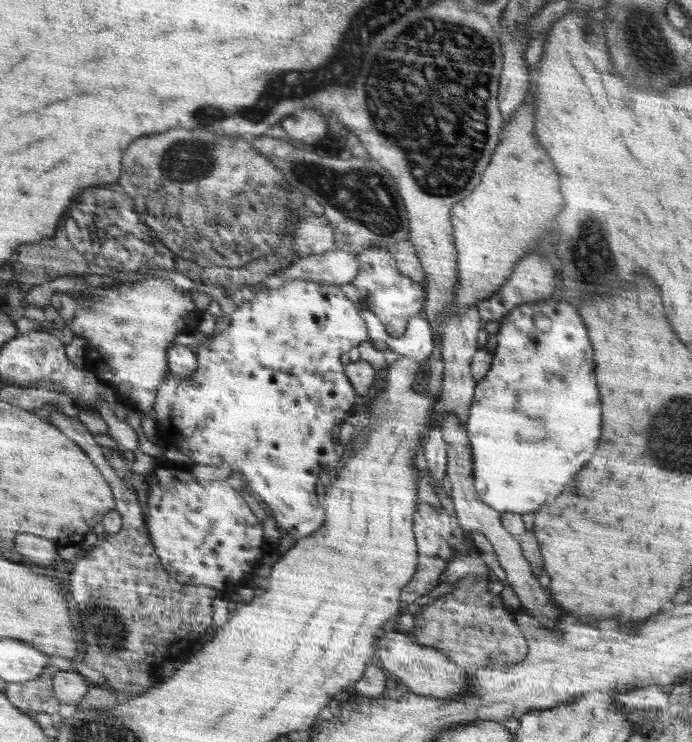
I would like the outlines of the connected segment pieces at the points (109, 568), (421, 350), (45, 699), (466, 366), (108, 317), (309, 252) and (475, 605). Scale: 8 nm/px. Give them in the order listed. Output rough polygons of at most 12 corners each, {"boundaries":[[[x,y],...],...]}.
{"boundaries":[[[94,436],[74,438],[122,528],[70,571],[86,666],[122,699],[212,624],[216,589],[172,580]],[[421,315],[411,316],[402,336],[387,346],[416,362],[433,353],[434,334]],[[50,665],[38,678],[8,682],[9,701],[33,717],[56,716],[61,702],[53,693]],[[476,306],[441,326],[444,382],[438,414],[468,420],[472,360],[484,326]],[[144,275],[51,305],[86,341],[83,369],[152,413],[178,334],[200,314]],[[325,215],[298,224],[296,256],[336,250]],[[490,575],[413,615],[411,635],[466,669],[511,667],[529,643]]]}

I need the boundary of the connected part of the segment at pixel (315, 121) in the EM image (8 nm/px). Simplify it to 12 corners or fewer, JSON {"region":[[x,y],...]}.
{"region":[[301,110],[280,122],[288,138],[316,146],[329,140],[328,121]]}

